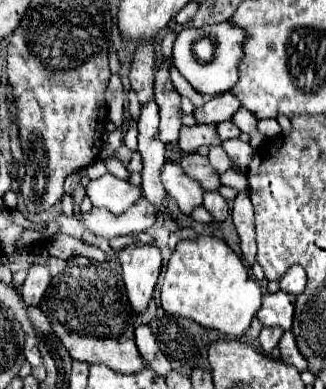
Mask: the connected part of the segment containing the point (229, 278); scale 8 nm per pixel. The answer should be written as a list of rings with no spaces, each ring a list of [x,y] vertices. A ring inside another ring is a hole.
[[[200,234],[196,240],[180,240],[162,280],[162,308],[166,312],[236,338],[248,330],[260,310],[260,296],[260,284],[248,274],[242,260],[224,240],[212,234]]]

